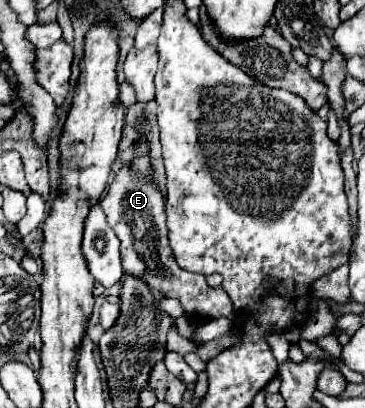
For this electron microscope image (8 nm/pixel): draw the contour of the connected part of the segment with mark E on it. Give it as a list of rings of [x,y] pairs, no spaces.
[[[135,142],[123,152],[121,156],[121,170],[117,172],[113,184],[107,188],[101,206],[107,214],[107,222],[115,230],[117,238],[121,240],[121,260],[123,270],[139,280],[143,280],[149,288],[157,288],[161,296],[175,298],[181,302],[187,316],[195,316],[199,322],[211,318],[235,318],[235,306],[223,286],[211,288],[205,282],[203,274],[193,274],[183,270],[169,248],[167,238],[167,216],[165,216],[165,200],[161,188],[155,178],[155,168],[149,170],[147,178],[141,178],[133,168],[133,160],[137,156]]]

